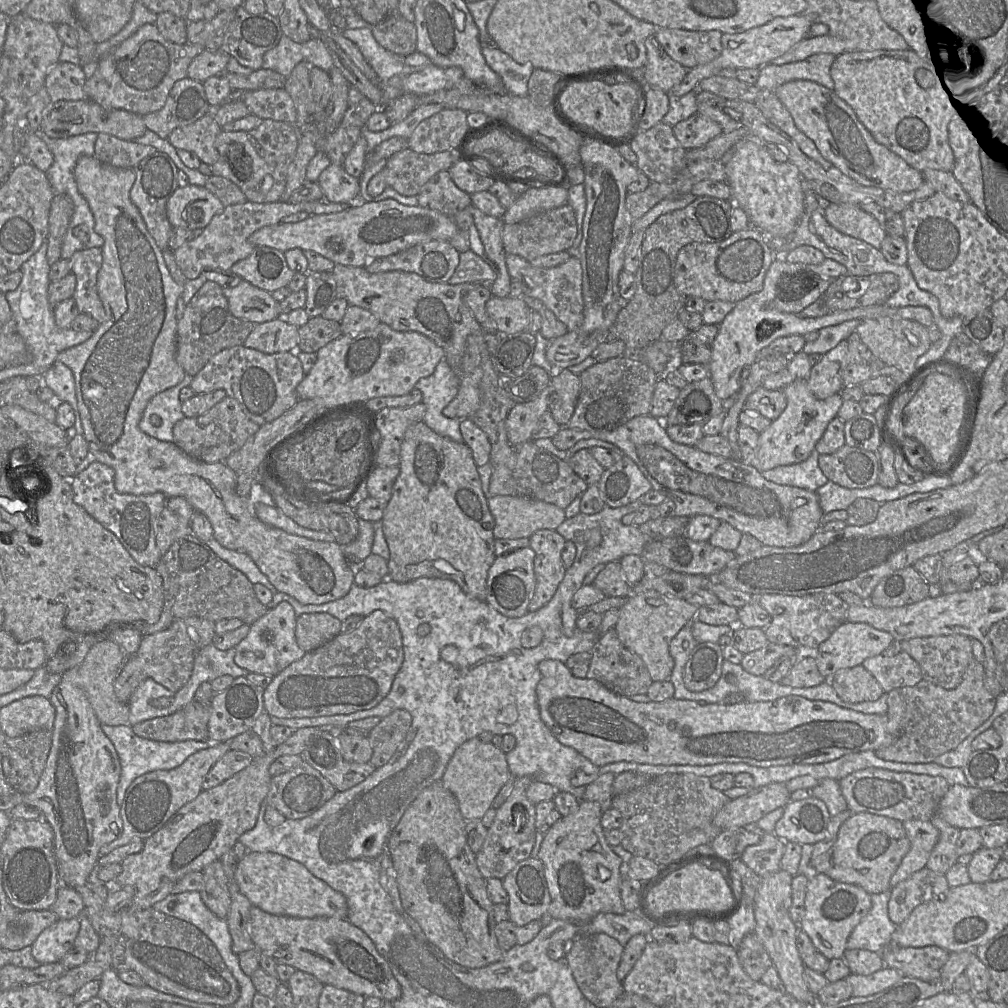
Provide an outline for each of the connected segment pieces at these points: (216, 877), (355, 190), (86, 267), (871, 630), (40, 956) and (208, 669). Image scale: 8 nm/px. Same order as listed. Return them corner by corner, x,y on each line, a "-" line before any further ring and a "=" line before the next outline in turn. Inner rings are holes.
213,861
202,873
204,886
199,892
204,904
217,917
226,919
231,907
231,896
221,861
=
330,164
317,181
324,200
342,204
354,204
359,199
359,178
348,174
342,165
=
98,247
76,251
70,258
71,273
76,276
72,298
80,313
94,318
99,324
107,320
103,303
97,292
97,275
102,266
102,249
=
845,621
818,646
813,656
820,673
826,678
825,681
830,681
838,670
862,664
865,659
883,652
893,641
889,632
878,630
867,623
=
78,918
57,919
44,929
32,944
32,955
41,964
58,963
63,956
74,949
74,940
80,929
=
213,643
202,648
195,658
191,676
184,685
184,704
194,700
196,690
205,681
212,682
223,675
230,675
233,678
246,677
250,672
235,663
235,655
235,648
223,651
217,649

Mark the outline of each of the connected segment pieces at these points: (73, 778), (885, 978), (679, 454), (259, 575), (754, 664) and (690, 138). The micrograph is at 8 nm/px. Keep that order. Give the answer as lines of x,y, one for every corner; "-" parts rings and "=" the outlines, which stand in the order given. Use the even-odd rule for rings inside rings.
78,667
62,673
60,683
49,698
55,708
51,749
36,789
30,794
23,794
23,803
38,808
42,818
51,825
61,884
74,889
88,882
100,858
100,848
116,840
123,831
120,806
117,803
117,786
121,773
119,757
114,745
103,732
101,722
85,692
76,684
77,673
=
884,966
873,974
863,976
850,973
845,980
852,988
853,997
864,997
881,992
894,985
904,975
894,969
=
651,415
634,417
612,432
596,433
586,430
562,427
552,438
553,444
560,450
568,451
578,441
599,439
615,445
625,456
631,458
652,485
652,489
663,493
675,504
674,515
694,517
707,515
727,522
741,533
754,536
763,546
794,547
807,542
821,529
824,515
815,491
794,486
779,485
768,481
753,466
742,459
725,458
699,450
696,446
679,444
670,439
664,421
=
215,538
208,540
206,544
218,557
244,573
252,584
264,585
272,592
273,595
278,592
275,586
268,580
267,576
260,571
250,556
245,553
223,547
=
768,641
764,647
744,654
740,665
750,674
764,676
779,658
794,654
798,654
795,647
=
697,112
673,126
673,133
680,145
689,150
701,147
721,135
723,129
719,123

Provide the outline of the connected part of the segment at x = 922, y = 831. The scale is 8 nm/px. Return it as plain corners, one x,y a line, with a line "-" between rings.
901,821
910,840
910,850
890,879
891,889
913,873
926,867
930,854
938,841
939,831
931,821

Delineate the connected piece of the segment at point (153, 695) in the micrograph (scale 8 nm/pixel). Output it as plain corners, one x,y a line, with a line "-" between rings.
152,678
145,679
131,694
129,706
129,725
133,725
160,716
166,716
166,711
160,711
162,708
156,708
151,705
151,701
160,697
172,698
176,696
171,690
157,683

